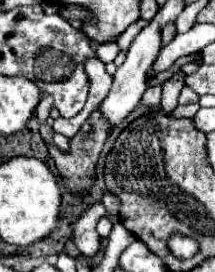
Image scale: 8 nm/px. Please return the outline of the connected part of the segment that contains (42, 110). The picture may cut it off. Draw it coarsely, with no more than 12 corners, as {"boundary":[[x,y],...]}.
{"boundary":[[47,95],[36,107],[39,123],[45,123],[53,107],[53,98]]}

